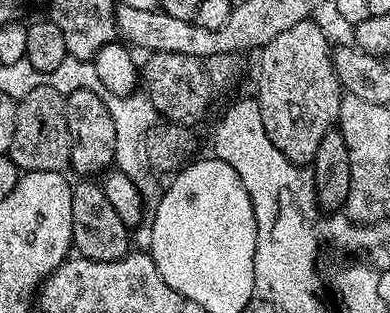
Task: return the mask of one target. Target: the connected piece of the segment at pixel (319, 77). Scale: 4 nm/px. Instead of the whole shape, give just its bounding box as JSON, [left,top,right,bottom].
[258,19,344,166]

